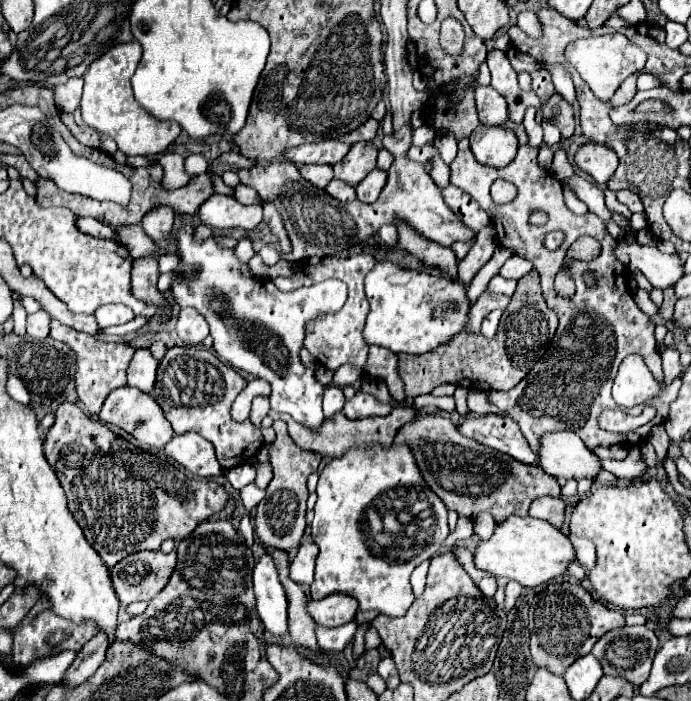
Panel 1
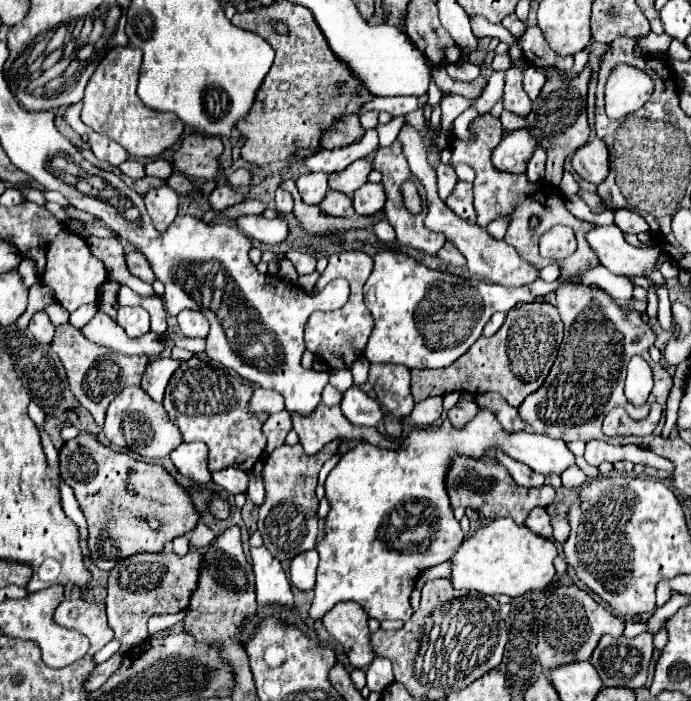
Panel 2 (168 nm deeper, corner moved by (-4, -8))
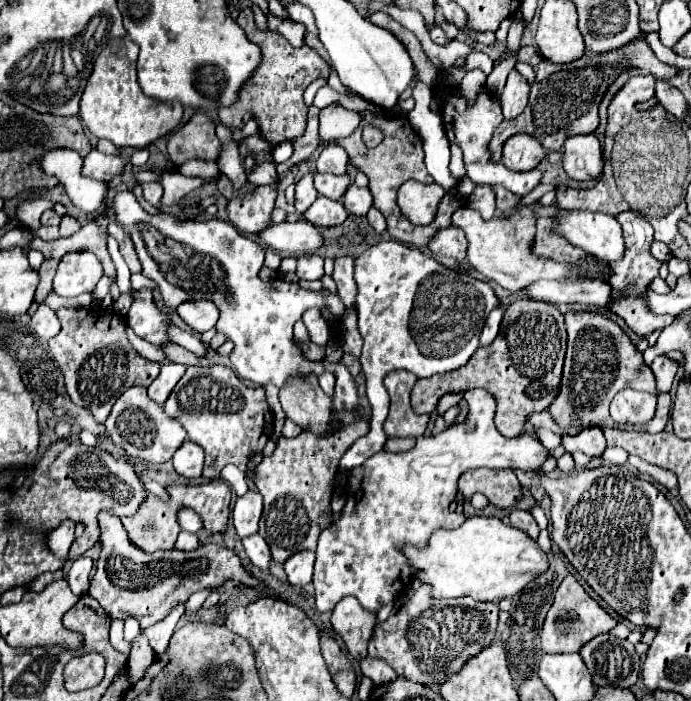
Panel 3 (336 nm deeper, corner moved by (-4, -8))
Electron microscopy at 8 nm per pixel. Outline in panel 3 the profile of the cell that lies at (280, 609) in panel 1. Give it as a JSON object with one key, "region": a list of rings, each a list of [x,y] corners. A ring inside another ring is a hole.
{"region":[[[252,534],[252,536],[242,538],[242,544],[244,544],[244,550],[246,550],[248,558],[252,560],[252,564],[262,570],[268,570],[272,556],[270,556],[270,548],[268,548],[266,540],[260,534]]]}

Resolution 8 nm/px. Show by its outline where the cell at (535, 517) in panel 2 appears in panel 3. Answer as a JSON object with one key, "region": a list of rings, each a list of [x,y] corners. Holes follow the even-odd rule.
{"region":[[[514,510],[514,512],[510,512],[508,520],[510,520],[510,524],[512,524],[514,528],[518,528],[518,530],[526,532],[530,538],[534,538],[534,540],[538,538],[540,528],[538,528],[536,520],[532,518],[532,514],[530,514],[528,510]]]}

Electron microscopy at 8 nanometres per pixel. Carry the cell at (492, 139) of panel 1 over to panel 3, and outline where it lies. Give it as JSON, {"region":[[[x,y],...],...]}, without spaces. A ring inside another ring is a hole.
{"region":[[[528,134],[510,136],[504,144],[502,164],[516,172],[534,170],[546,158],[546,150]]]}

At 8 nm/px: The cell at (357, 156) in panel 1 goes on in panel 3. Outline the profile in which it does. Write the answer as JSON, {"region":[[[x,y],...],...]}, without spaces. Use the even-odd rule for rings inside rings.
{"region":[[[314,174],[314,186],[320,196],[328,196],[330,200],[342,200],[346,188],[350,184],[348,174],[336,176],[336,174]]]}

